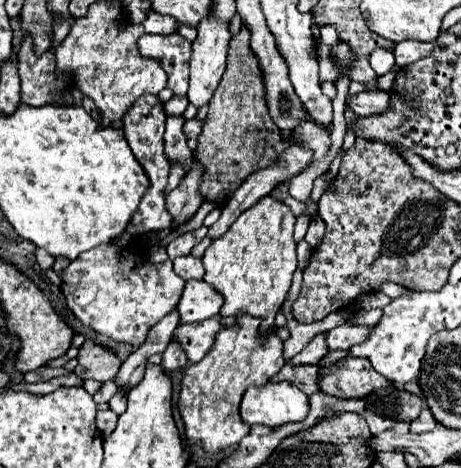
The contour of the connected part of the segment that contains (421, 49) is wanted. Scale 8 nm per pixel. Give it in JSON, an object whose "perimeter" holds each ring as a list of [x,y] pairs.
{"perimeter":[[[405,40],[405,42],[399,42],[395,44],[395,60],[397,60],[397,66],[399,68],[405,68],[421,58],[427,58],[429,54],[433,54],[437,46],[437,40],[433,42],[417,42],[417,40]]]}

